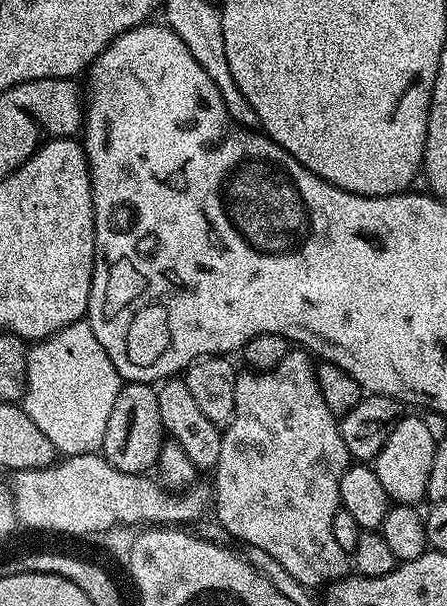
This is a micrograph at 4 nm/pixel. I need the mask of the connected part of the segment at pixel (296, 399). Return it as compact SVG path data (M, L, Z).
M291 349L281 361L281 365L277 365L272 371L243 369L236 374L235 412L231 418L231 424L223 431L221 457L217 457L217 465L213 468L213 476L215 475L213 515L217 522L226 529L232 540L240 539L240 544L265 549L265 553L269 553L281 566L289 569L289 573L293 573L293 577L297 577L297 581L301 581L309 588L319 589L319 586L322 588L324 585L334 583L336 579L344 578L349 571L349 552L341 549L341 545L337 545L337 541L333 538L333 517L341 510L339 486L341 485L341 477L347 472L352 458L345 449L345 441L339 432L339 419L331 412L329 405L325 405L325 397L321 397L315 369L316 364L306 350Z

